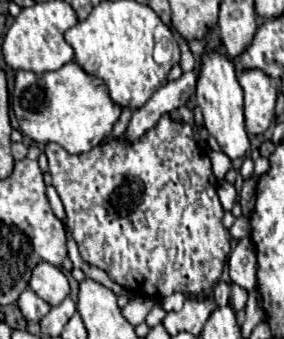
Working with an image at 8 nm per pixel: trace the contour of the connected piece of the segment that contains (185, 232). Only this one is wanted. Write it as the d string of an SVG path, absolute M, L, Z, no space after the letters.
M165 114L137 142L127 142L123 138L121 140L113 140L113 142L103 142L103 144L95 146L93 150L89 150L85 154L77 154L77 156L65 152L57 144L47 144L45 146L45 156L49 160L49 174L53 178L53 186L55 186L57 194L59 194L63 206L65 206L65 212L67 212L65 224L71 228L73 240L77 242L79 254L81 254L81 258L85 262L105 270L117 284L125 286L133 294L151 296L151 298L157 298L157 300L171 296L175 290L183 292L187 296L201 296L201 294L209 292L215 286L215 282L219 280L219 276L221 276L221 272L225 268L225 262L227 262L227 256L229 256L229 250L231 250L231 234L221 222L223 220L223 208L221 208L221 202L217 198L217 178L211 172L209 156L193 140L193 130L191 130L189 124L175 122L175 120L171 120L169 114Z

